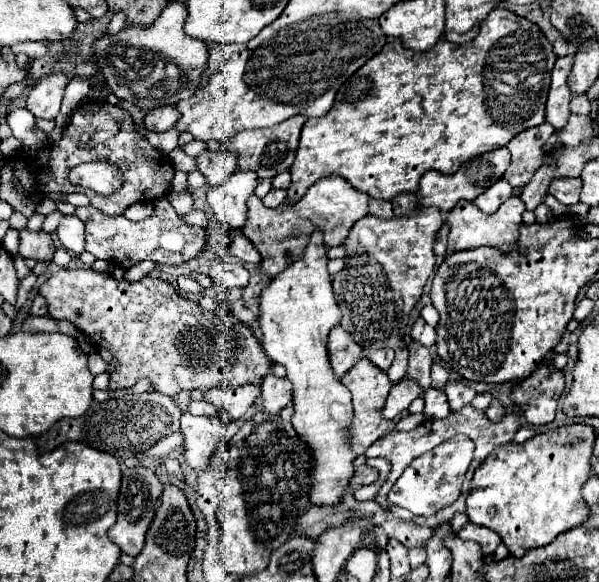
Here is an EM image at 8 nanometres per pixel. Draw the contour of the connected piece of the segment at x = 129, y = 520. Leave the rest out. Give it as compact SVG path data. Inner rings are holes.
M133 466L133 468L123 470L121 490L117 498L117 522L115 526L109 528L109 538L121 548L121 552L129 556L137 556L143 550L145 534L155 518L155 508L159 504L161 494L163 494L163 484L153 470L143 468L143 466Z

